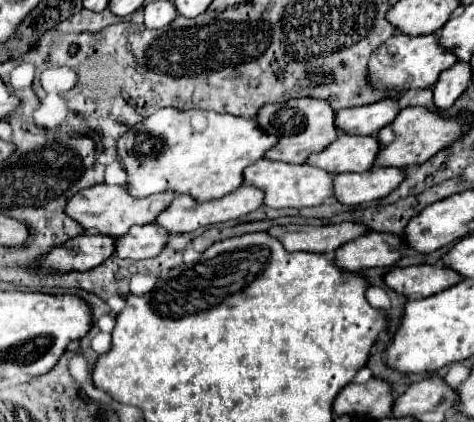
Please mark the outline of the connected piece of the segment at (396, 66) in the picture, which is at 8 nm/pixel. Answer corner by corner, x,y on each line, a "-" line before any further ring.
398,33
396,37
390,37
384,45
380,45
372,57
370,57
370,79
378,85
378,87
394,87
394,89
424,89
424,87
432,87
438,79
438,75
452,67
456,63
454,55
450,55
450,51
442,51
442,47
438,47
438,35
430,33
430,35
402,35

